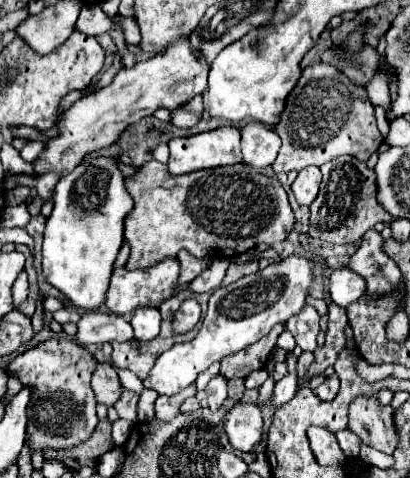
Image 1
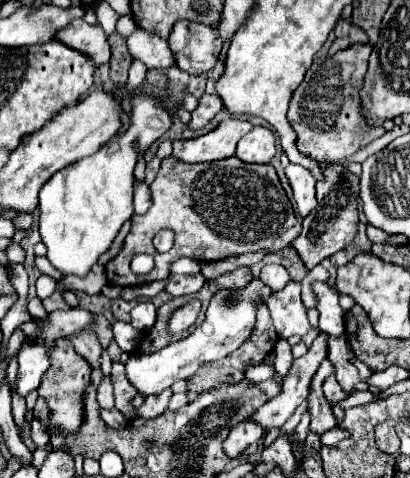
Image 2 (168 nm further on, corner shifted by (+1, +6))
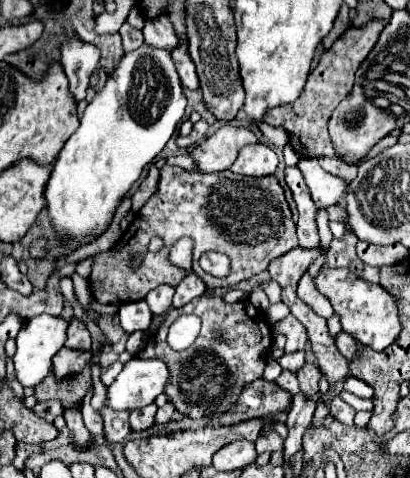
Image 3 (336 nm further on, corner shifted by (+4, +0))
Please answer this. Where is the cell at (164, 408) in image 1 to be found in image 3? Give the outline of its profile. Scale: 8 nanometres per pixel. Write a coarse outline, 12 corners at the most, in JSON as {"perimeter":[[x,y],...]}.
{"perimeter":[[157,404],[131,412],[131,430],[149,430],[155,424]]}

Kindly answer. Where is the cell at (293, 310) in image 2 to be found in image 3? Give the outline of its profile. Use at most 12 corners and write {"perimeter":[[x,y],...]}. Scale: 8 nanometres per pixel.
{"perimeter":[[263,282],[271,304],[281,302],[281,286],[277,282]]}

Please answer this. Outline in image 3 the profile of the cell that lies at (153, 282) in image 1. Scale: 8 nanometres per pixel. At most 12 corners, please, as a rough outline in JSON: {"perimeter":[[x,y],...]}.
{"perimeter":[[193,270],[177,286],[173,302],[191,302],[205,294],[201,282]]}

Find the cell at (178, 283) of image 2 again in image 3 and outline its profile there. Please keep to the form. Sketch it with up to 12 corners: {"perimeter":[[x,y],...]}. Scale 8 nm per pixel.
{"perimeter":[[161,284],[145,296],[155,316],[167,314],[175,288]]}

